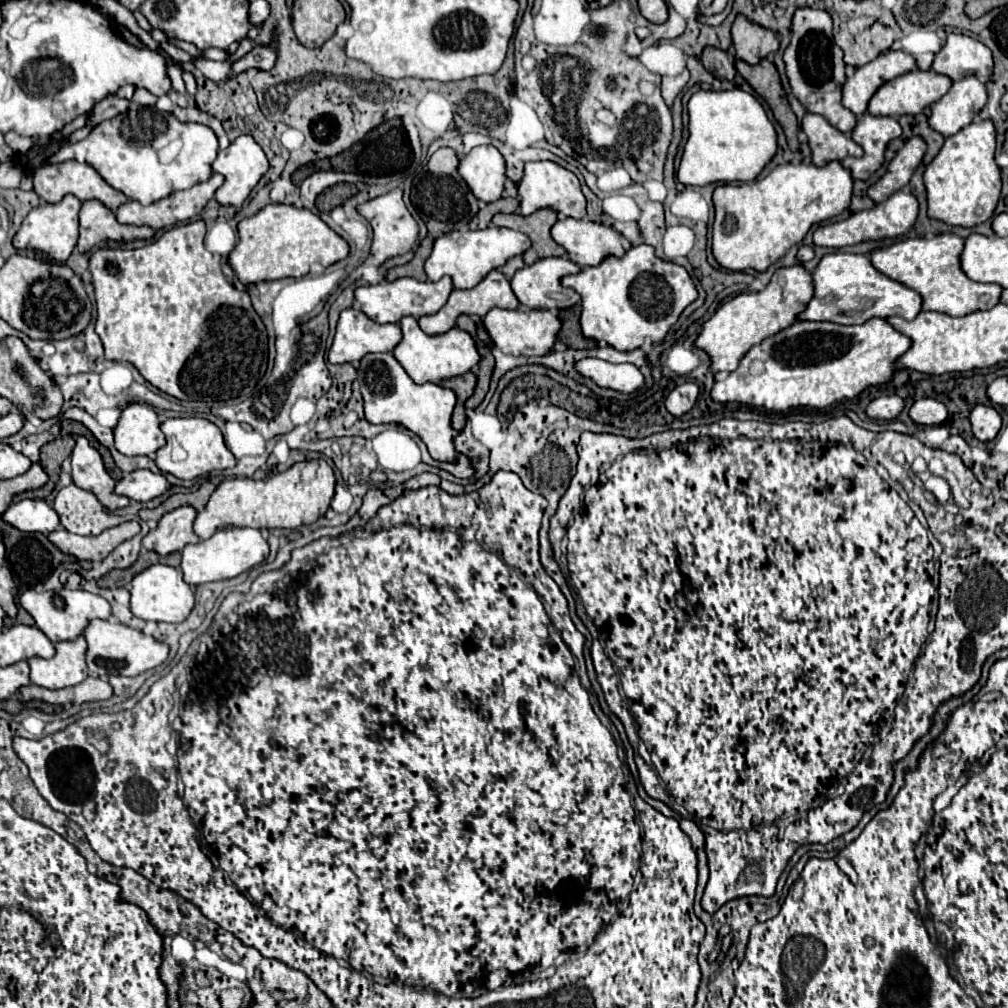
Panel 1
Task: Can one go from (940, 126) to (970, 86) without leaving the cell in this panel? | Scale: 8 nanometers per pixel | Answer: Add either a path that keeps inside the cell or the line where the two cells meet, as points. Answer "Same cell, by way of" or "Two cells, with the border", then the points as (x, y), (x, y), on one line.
Same cell, by way of (959, 97)

